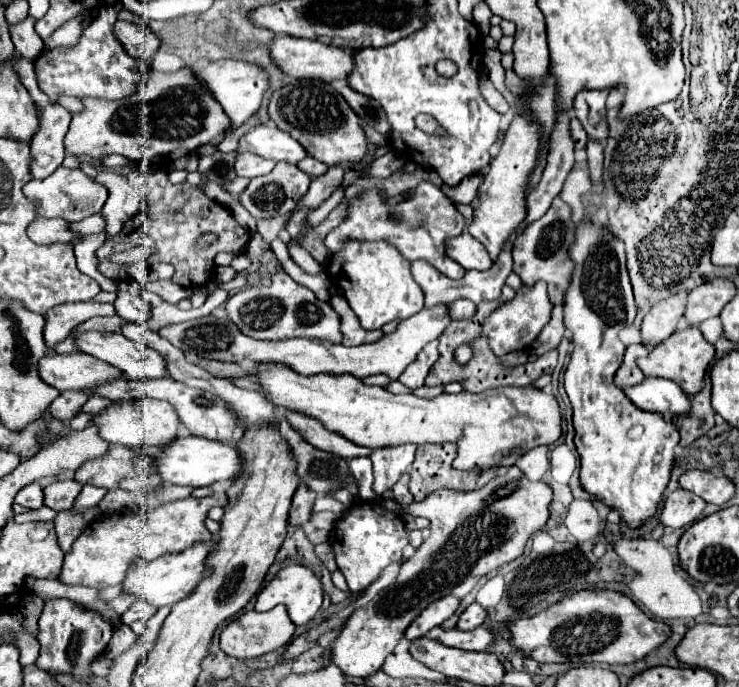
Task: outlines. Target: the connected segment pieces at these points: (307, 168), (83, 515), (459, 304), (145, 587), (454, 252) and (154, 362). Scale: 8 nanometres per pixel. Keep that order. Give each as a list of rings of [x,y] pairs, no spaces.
[[[305,157],[303,161],[297,163],[297,167],[303,169],[305,173],[309,173],[311,177],[319,177],[319,175],[323,175],[323,173],[329,169],[325,163],[321,163],[321,161],[313,159],[313,157]]]
[[[69,509],[69,511],[61,511],[55,517],[55,531],[59,537],[59,547],[67,553],[73,545],[73,541],[79,537],[79,533],[91,525],[97,519],[97,509],[87,509],[87,511],[77,511],[77,509]]]
[[[455,300],[448,304],[451,320],[468,320],[476,313],[476,304],[470,300]]]
[[[199,543],[191,549],[185,549],[181,553],[165,553],[153,561],[147,559],[135,559],[131,563],[131,567],[127,569],[127,577],[123,581],[123,593],[125,595],[135,595],[137,599],[145,599],[147,603],[155,605],[155,607],[163,607],[163,605],[173,605],[179,599],[187,597],[193,589],[195,583],[203,577],[205,571],[205,557],[209,553],[211,543]]]
[[[467,231],[459,237],[447,239],[445,247],[447,247],[447,255],[453,261],[457,261],[463,269],[471,267],[477,271],[487,271],[493,265],[487,249],[479,241],[475,241]]]
[[[83,331],[83,333],[73,333],[75,337],[75,347],[99,361],[105,361],[109,365],[113,365],[115,369],[121,371],[123,379],[133,379],[133,381],[141,381],[141,379],[159,379],[163,375],[167,375],[167,369],[165,369],[165,359],[145,347],[145,345],[139,345],[119,333],[101,333],[101,331]]]

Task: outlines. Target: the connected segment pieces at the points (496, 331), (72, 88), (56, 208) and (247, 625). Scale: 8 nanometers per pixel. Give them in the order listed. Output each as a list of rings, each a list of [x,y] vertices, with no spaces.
[[[543,281],[535,283],[533,287],[521,285],[517,289],[517,295],[513,301],[501,303],[493,313],[487,315],[483,321],[483,333],[489,337],[489,347],[497,357],[503,357],[511,351],[529,351],[541,329],[549,323],[551,319],[551,309],[553,303],[549,301],[547,295],[547,285]]]
[[[105,5],[101,13],[91,21],[89,27],[83,29],[81,39],[73,47],[57,47],[57,49],[43,49],[35,59],[35,75],[39,89],[49,97],[51,103],[57,103],[61,95],[67,97],[95,97],[105,101],[119,101],[135,95],[143,75],[149,71],[141,59],[135,59],[123,51],[123,47],[113,37],[113,23],[117,21],[117,13],[121,5]]]
[[[59,167],[47,179],[33,179],[23,187],[23,193],[29,201],[37,205],[39,217],[61,217],[65,221],[81,221],[101,211],[103,203],[107,201],[107,189],[93,179],[89,179],[81,169],[67,169]]]
[[[279,605],[273,607],[267,613],[257,613],[257,611],[245,611],[239,619],[231,621],[219,635],[219,645],[221,651],[225,651],[231,657],[241,657],[241,659],[251,659],[251,657],[261,657],[265,653],[277,651],[285,647],[295,633],[295,623],[291,621],[287,607]]]

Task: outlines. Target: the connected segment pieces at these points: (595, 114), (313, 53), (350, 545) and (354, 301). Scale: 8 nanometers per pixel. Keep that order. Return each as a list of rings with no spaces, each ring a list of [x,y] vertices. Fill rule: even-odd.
[[[583,89],[577,93],[575,103],[573,103],[573,115],[581,121],[585,127],[589,139],[605,143],[609,137],[609,127],[605,119],[605,99],[607,99],[607,89],[595,91],[595,89]]]
[[[277,35],[275,39],[271,39],[265,45],[265,49],[269,51],[275,67],[281,69],[283,75],[293,77],[293,79],[323,79],[323,81],[345,79],[353,67],[353,59],[351,59],[349,51],[331,47],[331,45],[323,45],[323,43],[311,41],[311,39],[295,39],[295,37]]]
[[[355,503],[333,527],[329,543],[335,551],[337,567],[345,575],[353,593],[365,591],[381,571],[395,561],[401,561],[401,551],[407,545],[407,529],[399,515],[387,513],[379,503]]]
[[[345,241],[341,249],[331,255],[329,275],[331,275],[331,283],[337,289],[343,289],[345,299],[349,301],[351,309],[355,311],[355,315],[359,317],[365,329],[381,329],[389,321],[395,321],[395,319],[403,321],[423,309],[423,291],[411,275],[411,263],[403,259],[397,247],[391,245],[389,241]]]

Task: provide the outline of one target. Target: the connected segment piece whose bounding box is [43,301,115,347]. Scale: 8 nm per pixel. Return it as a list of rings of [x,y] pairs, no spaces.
[[[83,301],[83,303],[63,303],[47,311],[45,323],[45,343],[53,347],[55,343],[63,341],[77,325],[83,321],[97,317],[97,315],[115,315],[113,305],[97,303],[97,301]]]

